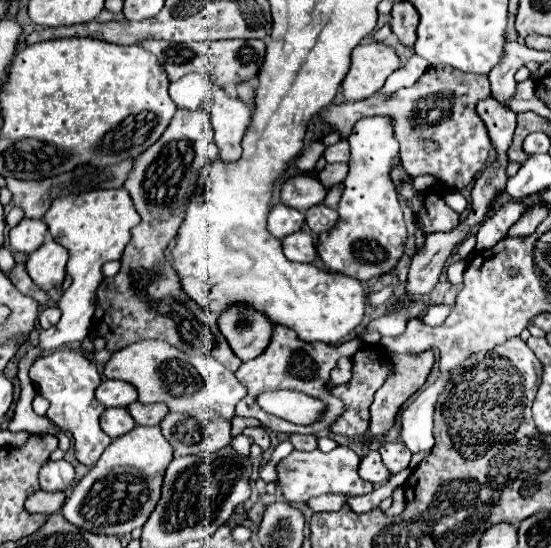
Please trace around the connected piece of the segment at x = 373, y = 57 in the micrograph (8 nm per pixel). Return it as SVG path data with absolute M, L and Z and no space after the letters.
M378 42L358 44L352 52L350 70L342 82L344 98L350 102L370 98L398 66L400 58L392 48Z

